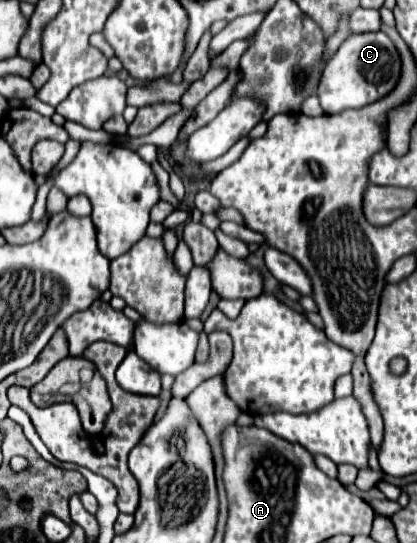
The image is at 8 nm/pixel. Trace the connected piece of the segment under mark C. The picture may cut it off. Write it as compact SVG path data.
M385 32L351 34L337 54L327 62L317 96L327 114L343 112L347 108L363 108L381 100L395 88L401 76L401 56Z

